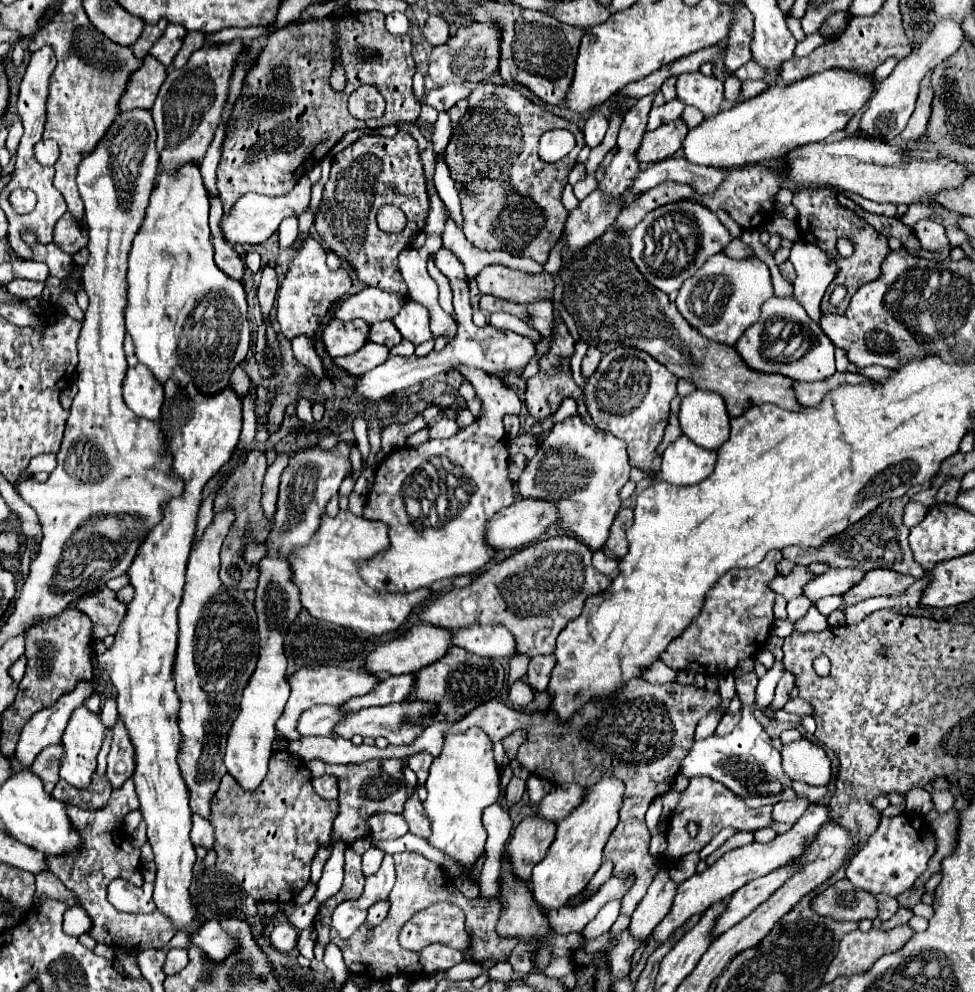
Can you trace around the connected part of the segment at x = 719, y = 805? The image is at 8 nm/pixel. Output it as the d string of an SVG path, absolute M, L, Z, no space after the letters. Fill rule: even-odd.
M698 776L690 778L688 788L682 792L682 798L674 812L670 814L670 826L668 826L668 850L666 850L666 860L668 862L678 862L684 854L696 852L698 844L708 844L720 830L734 827L737 831L756 832L768 827L772 822L772 806L762 806L762 808L748 808L740 796L736 796L730 788L724 788L724 784L718 784L716 780L708 776ZM688 822L698 824L698 834L692 838L686 830Z

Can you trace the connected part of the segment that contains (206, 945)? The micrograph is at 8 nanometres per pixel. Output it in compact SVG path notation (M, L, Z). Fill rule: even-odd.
M210 920L202 924L192 936L192 944L202 948L212 960L224 960L236 946L236 942L220 928L220 922Z

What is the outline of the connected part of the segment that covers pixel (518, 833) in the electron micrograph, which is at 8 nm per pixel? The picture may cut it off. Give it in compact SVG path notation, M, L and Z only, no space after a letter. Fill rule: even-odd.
M530 814L516 826L512 838L508 840L506 852L510 852L514 870L522 880L528 880L532 868L546 856L554 834L556 822L546 820L538 814Z

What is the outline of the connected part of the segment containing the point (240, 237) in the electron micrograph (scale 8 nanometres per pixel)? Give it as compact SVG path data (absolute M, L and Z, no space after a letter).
M302 176L296 186L286 194L286 196L258 196L258 194L244 194L236 204L234 208L230 210L230 214L224 214L222 222L220 222L220 228L222 228L222 234L228 242L232 244L260 244L264 240L268 240L280 226L280 222L284 218L290 218L290 216L300 216L308 210L310 206L310 178L308 176Z

